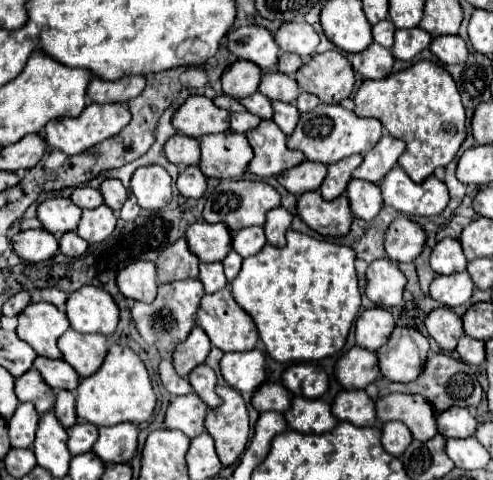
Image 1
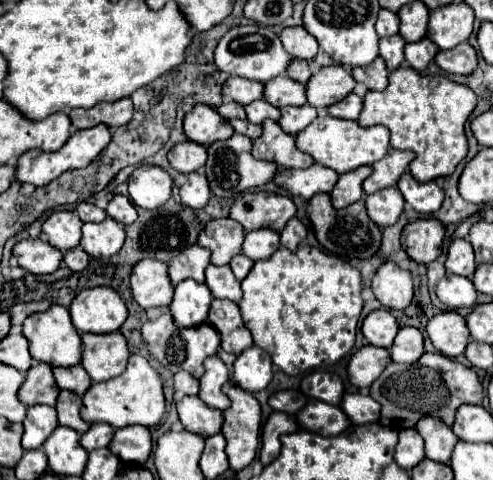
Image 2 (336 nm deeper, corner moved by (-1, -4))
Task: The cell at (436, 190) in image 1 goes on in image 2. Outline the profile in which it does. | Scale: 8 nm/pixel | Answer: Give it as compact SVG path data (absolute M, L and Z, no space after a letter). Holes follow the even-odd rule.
M404 172L398 188L404 196L404 200L416 210L416 212L424 212L424 214L432 214L442 206L444 200L444 192L442 188L438 188L438 184L432 182L418 182L412 178L410 172Z

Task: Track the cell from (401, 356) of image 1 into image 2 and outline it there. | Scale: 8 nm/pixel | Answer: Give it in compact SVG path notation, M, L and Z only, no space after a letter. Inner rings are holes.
M400 328L390 348L392 360L400 364L414 364L424 354L424 336L416 328Z

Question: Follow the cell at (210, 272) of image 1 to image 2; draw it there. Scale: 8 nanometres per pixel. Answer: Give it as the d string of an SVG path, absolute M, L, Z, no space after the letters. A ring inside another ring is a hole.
M210 264L206 268L206 284L212 290L214 298L226 298L226 300L232 300L232 302L240 302L240 298L242 298L240 282L232 274L230 266Z

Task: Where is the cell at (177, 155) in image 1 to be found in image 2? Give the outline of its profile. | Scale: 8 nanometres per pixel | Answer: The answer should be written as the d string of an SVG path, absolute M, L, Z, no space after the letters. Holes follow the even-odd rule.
M182 142L176 144L170 152L168 152L168 160L170 166L176 168L182 174L190 174L200 170L206 164L206 148L202 144L196 142Z

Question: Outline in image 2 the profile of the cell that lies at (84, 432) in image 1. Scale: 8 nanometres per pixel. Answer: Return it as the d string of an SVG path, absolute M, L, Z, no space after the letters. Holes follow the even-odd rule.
M92 424L90 430L86 434L82 434L80 444L92 452L98 448L106 448L110 446L110 440L114 438L114 428L110 428L110 424Z

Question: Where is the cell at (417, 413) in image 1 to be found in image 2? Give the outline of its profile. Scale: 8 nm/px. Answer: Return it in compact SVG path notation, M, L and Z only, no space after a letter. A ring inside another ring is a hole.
M424 416L416 430L426 442L426 456L434 462L448 464L454 444L458 442L458 436L452 432L450 426L446 426L442 420L436 420L432 416Z

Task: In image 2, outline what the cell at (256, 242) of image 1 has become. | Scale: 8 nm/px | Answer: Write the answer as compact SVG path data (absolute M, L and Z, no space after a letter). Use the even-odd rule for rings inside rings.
M262 228L262 230L254 230L254 232L246 234L242 252L250 260L256 262L256 260L270 258L278 248L280 248L280 234L270 228Z

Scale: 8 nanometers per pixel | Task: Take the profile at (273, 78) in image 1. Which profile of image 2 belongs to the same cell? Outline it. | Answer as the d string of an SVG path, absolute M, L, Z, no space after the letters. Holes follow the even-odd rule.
M278 76L270 80L270 84L264 84L264 98L276 106L304 106L306 104L306 86L288 78L288 76Z

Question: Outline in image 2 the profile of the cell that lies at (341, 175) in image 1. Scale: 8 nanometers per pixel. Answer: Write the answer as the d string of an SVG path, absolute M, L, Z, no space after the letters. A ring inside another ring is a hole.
M372 166L356 168L354 172L346 172L340 176L338 184L330 192L334 208L346 208L348 204L362 198L362 182L372 174Z

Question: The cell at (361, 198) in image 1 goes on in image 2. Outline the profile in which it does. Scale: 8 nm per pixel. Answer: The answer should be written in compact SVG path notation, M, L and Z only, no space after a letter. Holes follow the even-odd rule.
M390 186L390 188L374 192L374 196L366 196L366 208L368 208L368 216L380 228L386 228L396 224L396 220L400 218L404 210L404 200L398 188Z

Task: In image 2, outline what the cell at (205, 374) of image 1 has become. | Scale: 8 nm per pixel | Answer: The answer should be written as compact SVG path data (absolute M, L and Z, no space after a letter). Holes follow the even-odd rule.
M210 356L204 362L206 372L200 378L200 398L218 410L226 410L230 406L230 398L222 392L222 384L228 380L228 368L218 356Z

